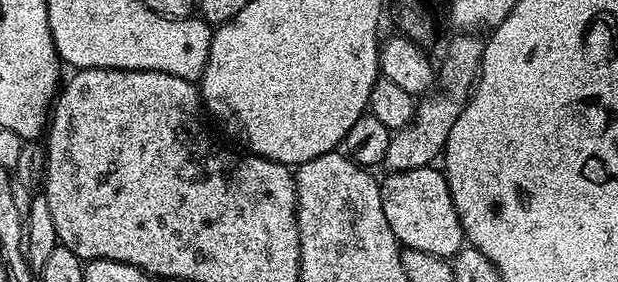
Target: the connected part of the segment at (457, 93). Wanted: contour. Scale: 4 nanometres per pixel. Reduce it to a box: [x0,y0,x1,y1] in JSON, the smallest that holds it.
[382,34,486,173]

